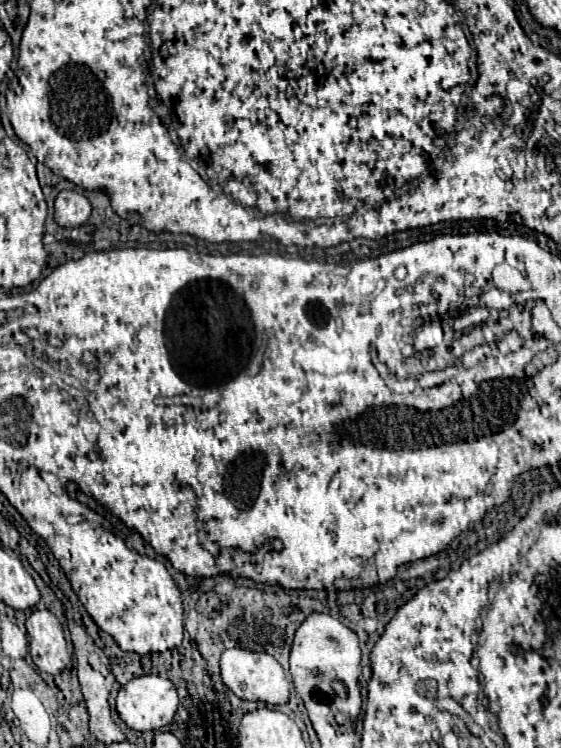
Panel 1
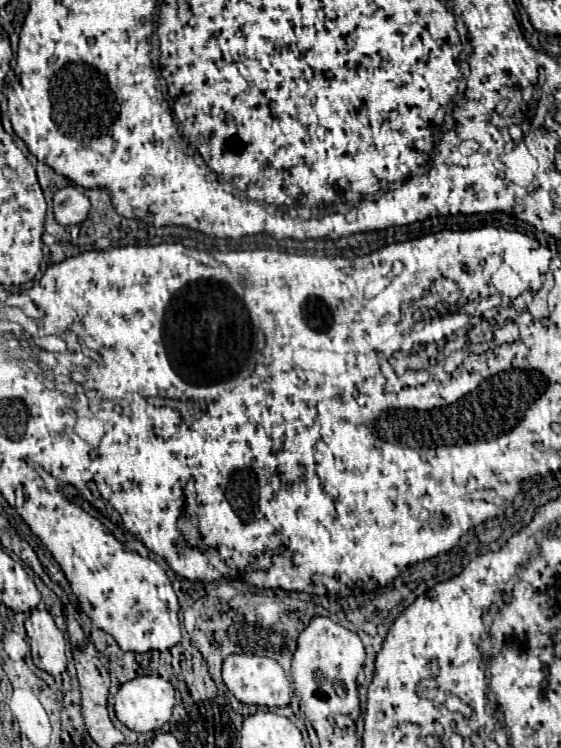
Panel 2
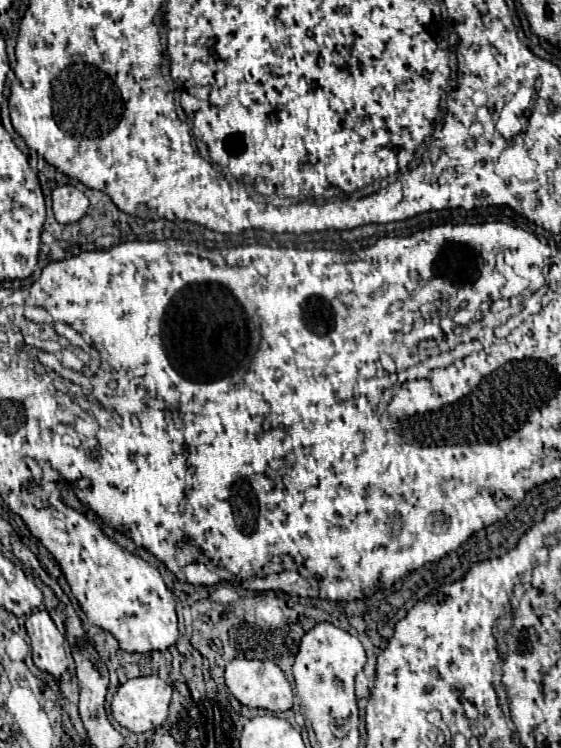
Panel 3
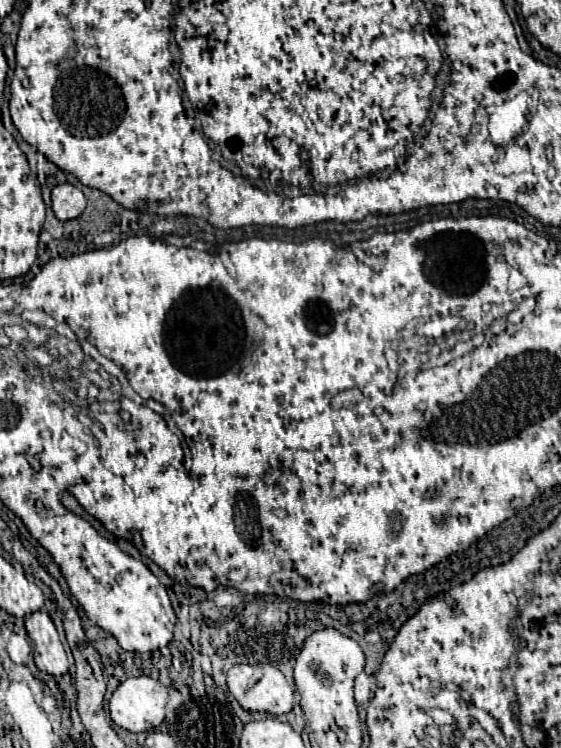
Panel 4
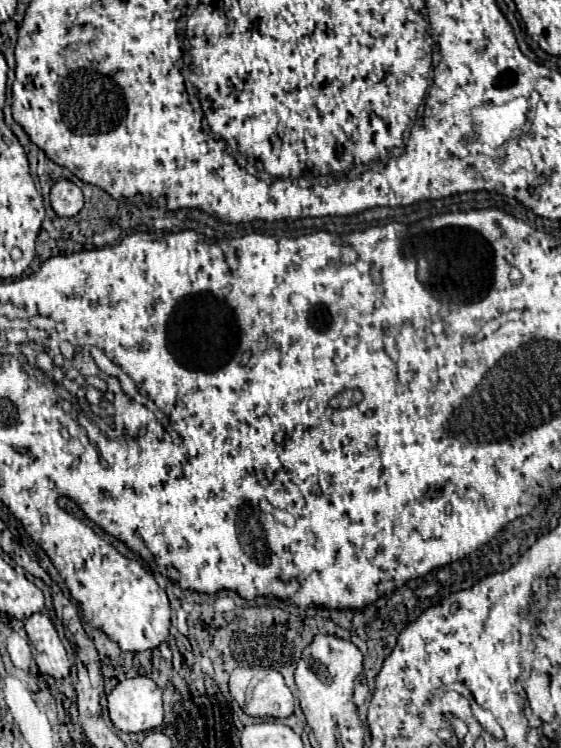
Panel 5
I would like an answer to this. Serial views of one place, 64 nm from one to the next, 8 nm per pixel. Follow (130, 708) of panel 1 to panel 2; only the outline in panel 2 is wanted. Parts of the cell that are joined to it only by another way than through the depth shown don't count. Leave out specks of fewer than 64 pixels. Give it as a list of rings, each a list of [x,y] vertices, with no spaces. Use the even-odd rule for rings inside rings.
[[[138,676],[120,686],[114,698],[116,718],[134,732],[150,732],[168,722],[174,708],[174,686],[158,676]]]

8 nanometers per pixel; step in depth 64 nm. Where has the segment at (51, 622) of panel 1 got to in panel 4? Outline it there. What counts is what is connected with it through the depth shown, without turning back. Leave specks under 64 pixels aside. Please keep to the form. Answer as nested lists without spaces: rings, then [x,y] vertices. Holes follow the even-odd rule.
[[[34,612],[25,619],[24,625],[34,644],[34,662],[38,670],[52,676],[64,676],[68,672],[68,658],[48,612]]]

